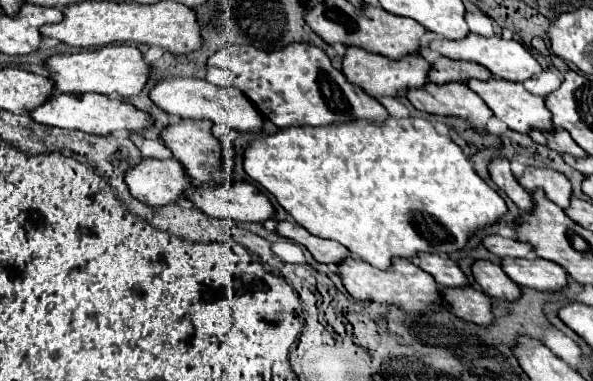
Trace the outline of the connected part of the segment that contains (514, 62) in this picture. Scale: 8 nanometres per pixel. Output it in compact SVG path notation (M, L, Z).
M469 32L465 38L461 40L447 40L447 38L435 38L429 44L431 50L439 52L441 56L447 56L451 60L469 60L469 62L477 62L481 66L485 66L491 74L495 74L497 78L505 78L505 80L515 80L515 82L525 82L527 78L535 76L541 72L539 62L529 54L529 50L525 50L519 42L515 40L505 40L501 36L479 36Z

